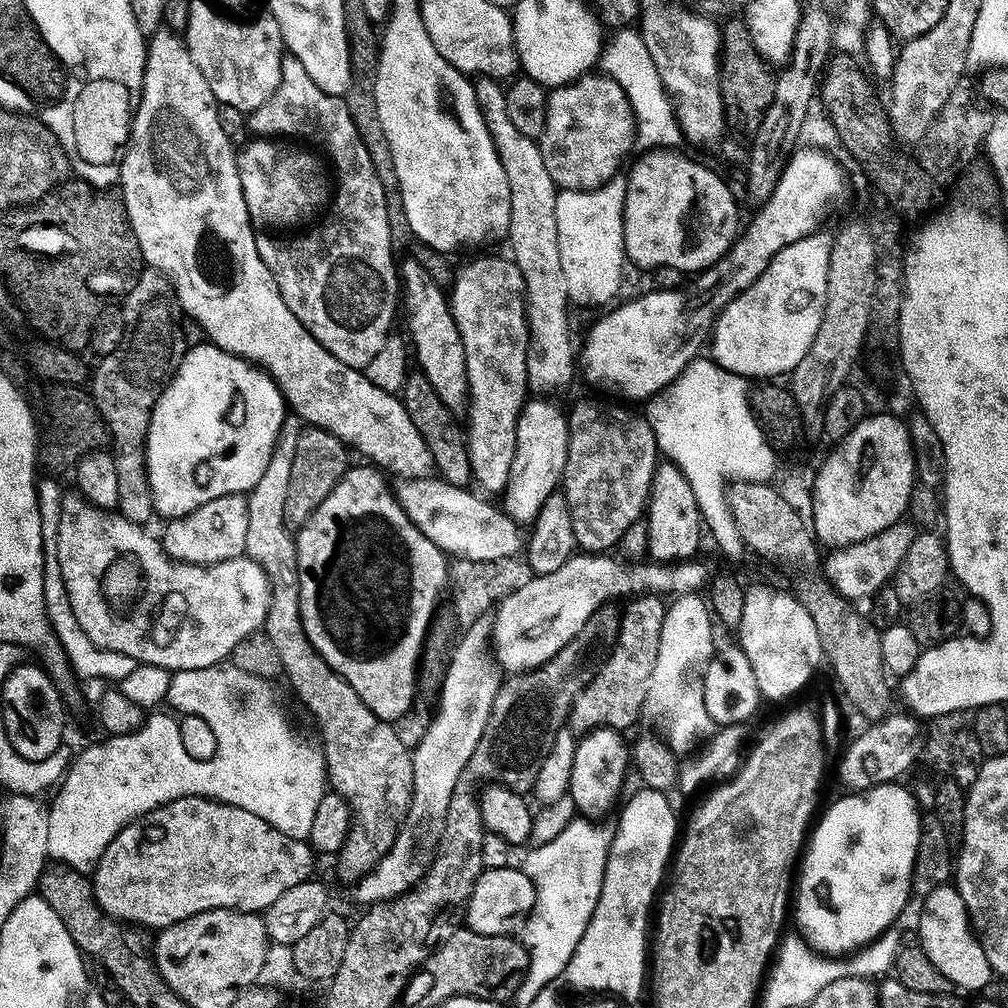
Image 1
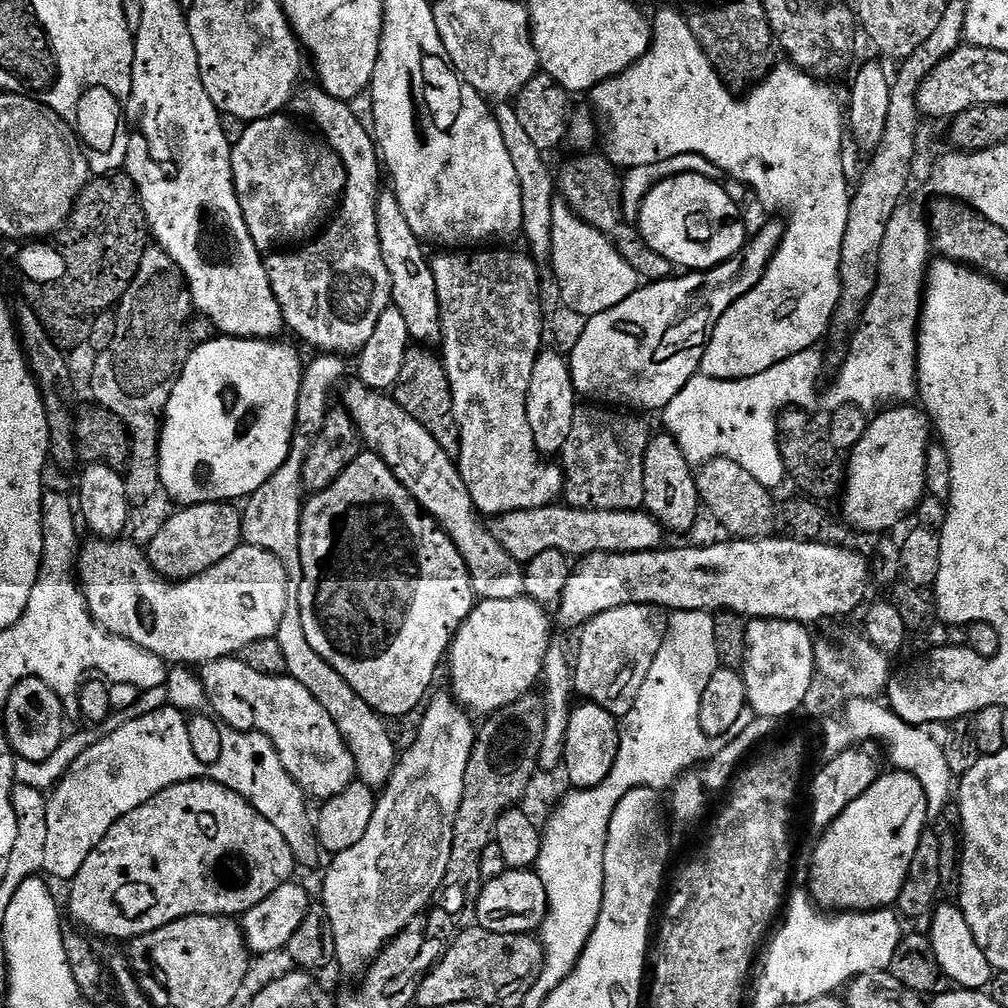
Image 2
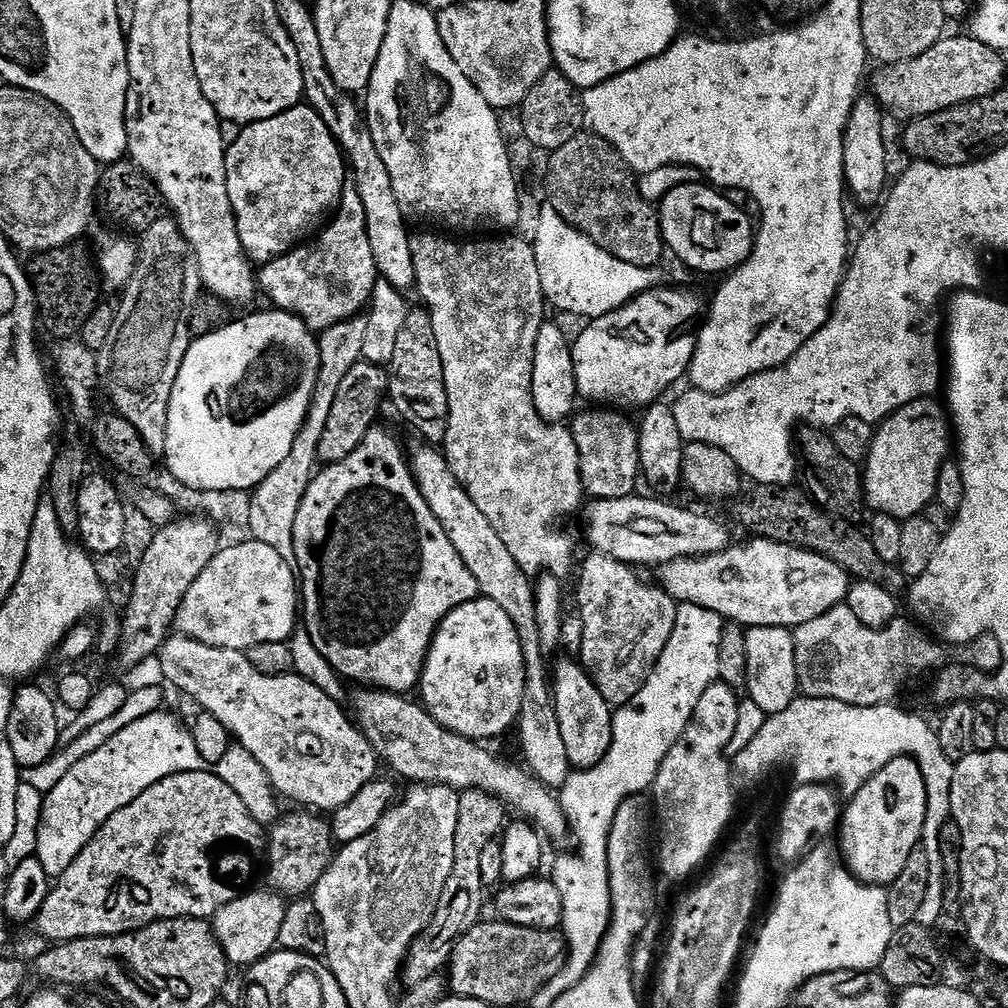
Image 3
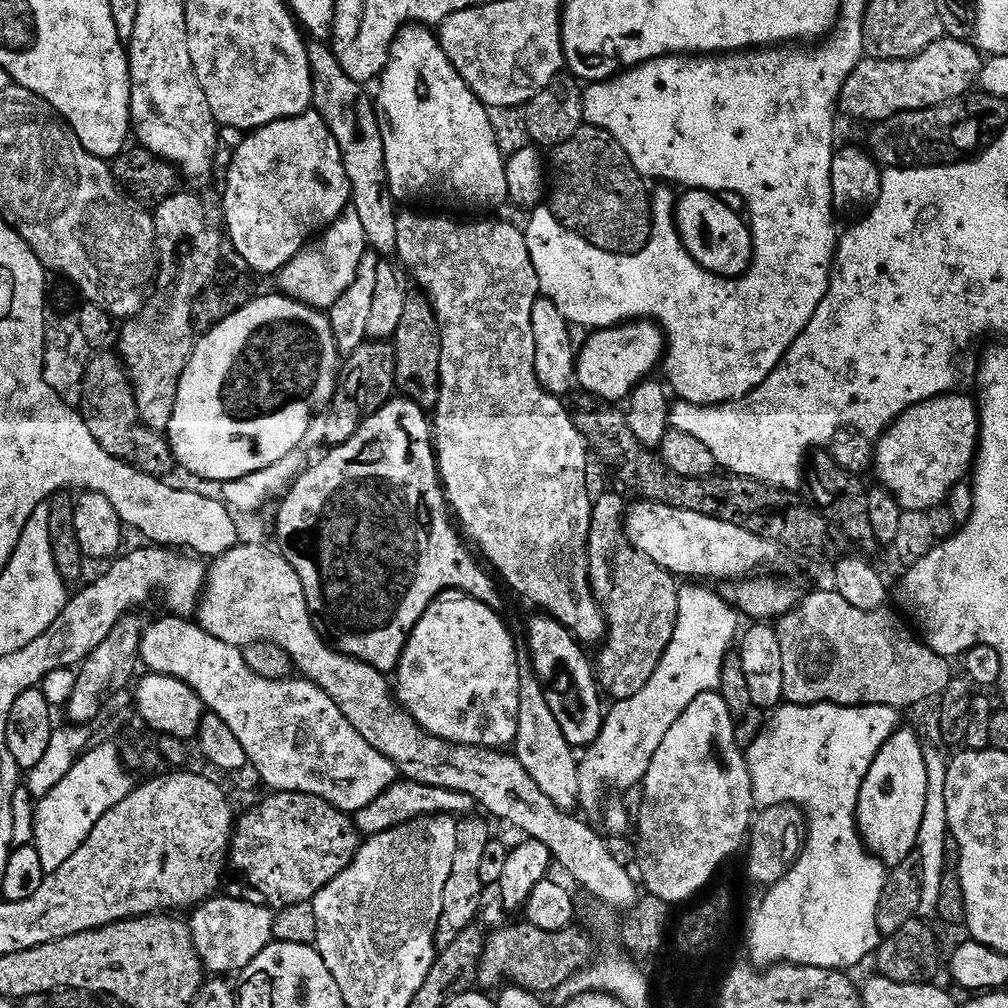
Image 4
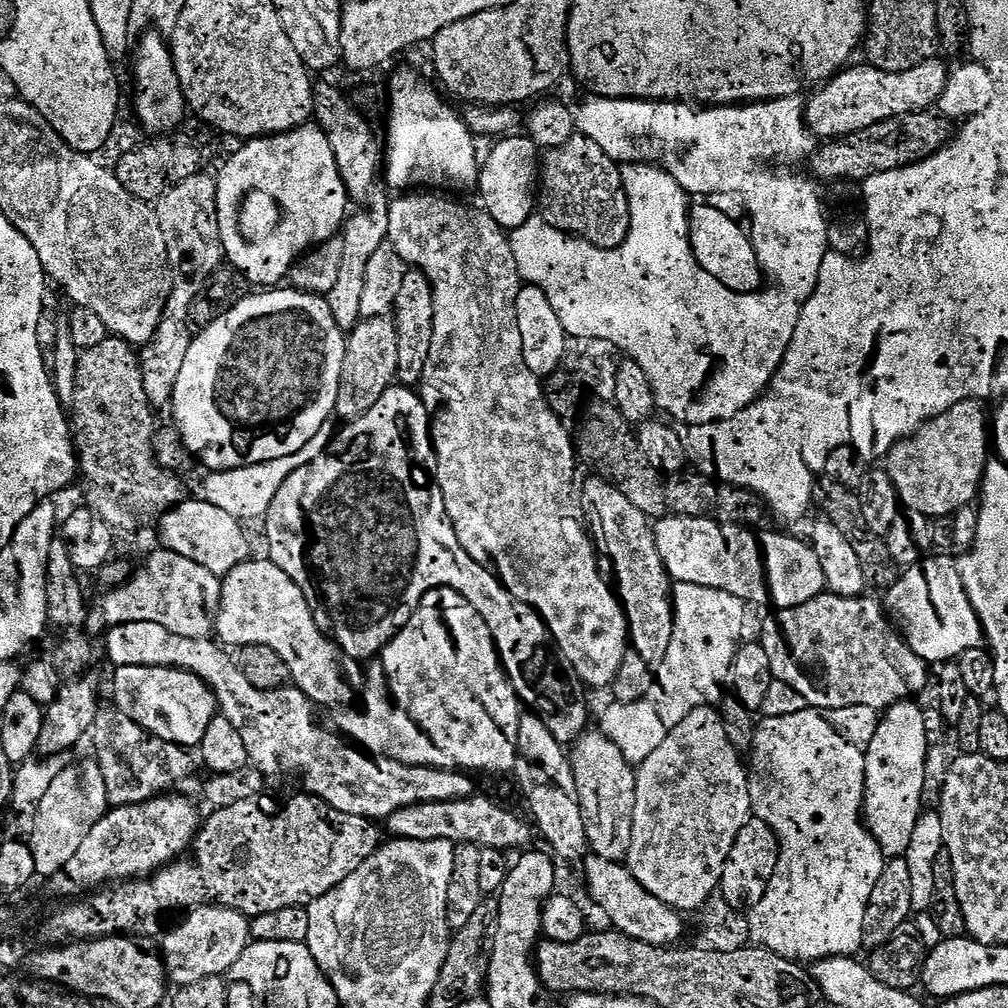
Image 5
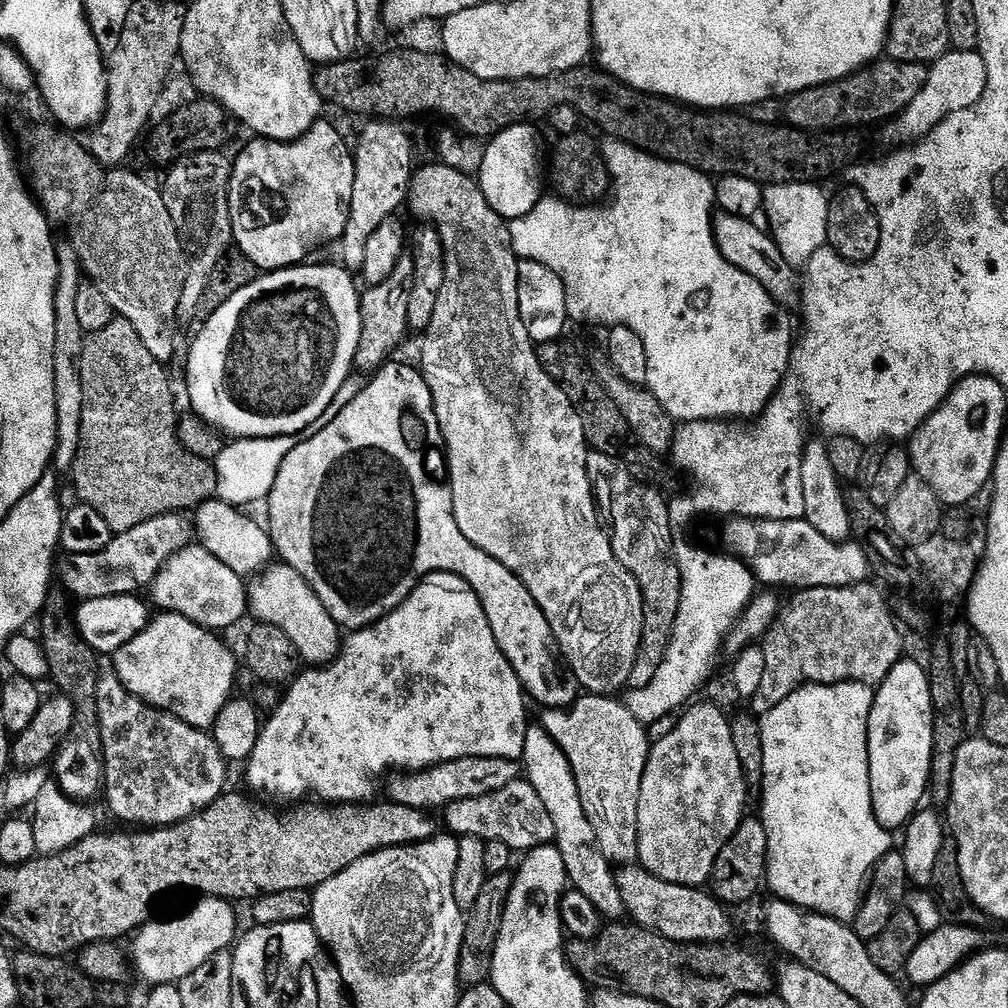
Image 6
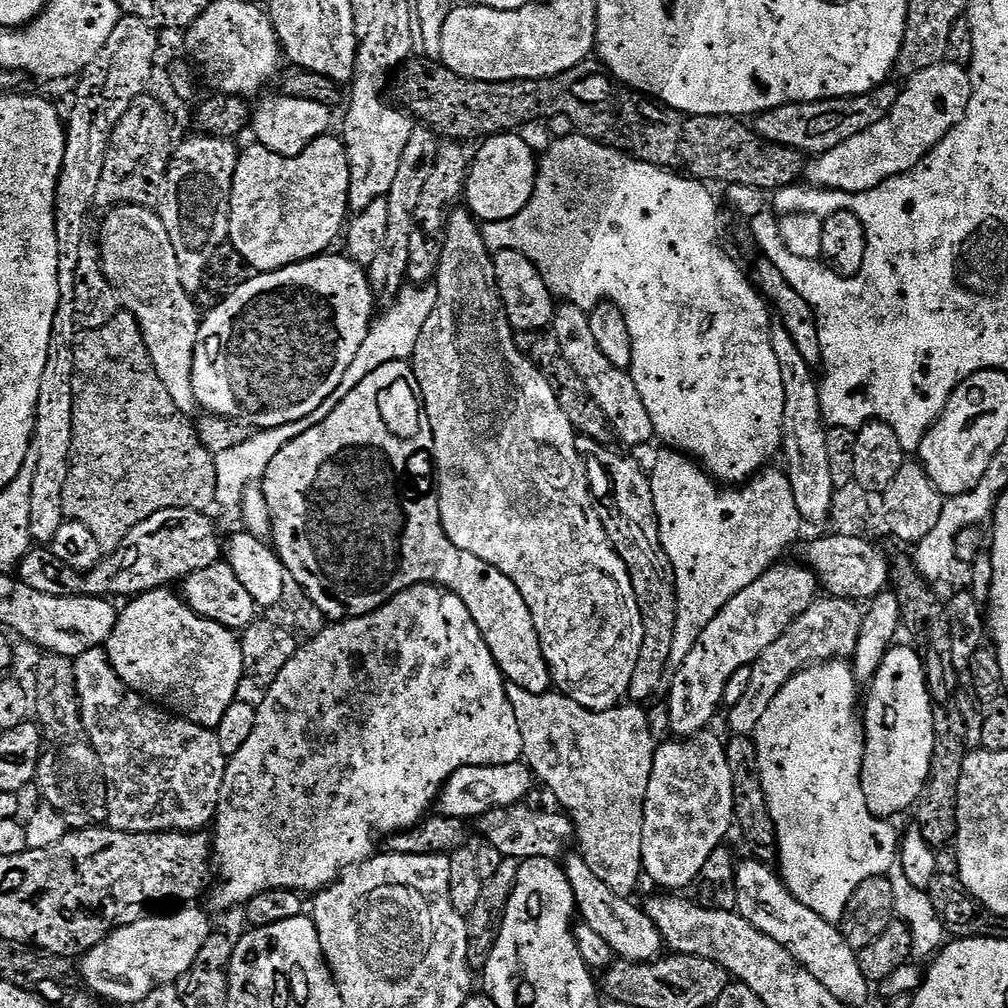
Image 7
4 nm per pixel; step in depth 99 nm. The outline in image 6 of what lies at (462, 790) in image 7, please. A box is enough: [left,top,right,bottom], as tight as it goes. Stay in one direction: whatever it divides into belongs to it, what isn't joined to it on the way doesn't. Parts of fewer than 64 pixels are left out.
[387,758,518,810]

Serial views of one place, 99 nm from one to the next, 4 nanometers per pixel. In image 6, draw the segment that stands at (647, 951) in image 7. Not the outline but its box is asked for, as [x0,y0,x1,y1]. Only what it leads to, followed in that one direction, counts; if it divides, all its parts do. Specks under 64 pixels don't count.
[522,727,625,921]

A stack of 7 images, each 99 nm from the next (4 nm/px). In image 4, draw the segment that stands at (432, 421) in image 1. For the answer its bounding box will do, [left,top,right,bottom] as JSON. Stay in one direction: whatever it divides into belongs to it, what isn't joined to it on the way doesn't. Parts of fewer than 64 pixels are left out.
[392,291,441,410]

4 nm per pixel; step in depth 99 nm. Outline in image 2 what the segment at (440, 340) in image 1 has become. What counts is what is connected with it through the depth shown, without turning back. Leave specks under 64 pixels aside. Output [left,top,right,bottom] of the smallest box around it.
[376,190,440,342]

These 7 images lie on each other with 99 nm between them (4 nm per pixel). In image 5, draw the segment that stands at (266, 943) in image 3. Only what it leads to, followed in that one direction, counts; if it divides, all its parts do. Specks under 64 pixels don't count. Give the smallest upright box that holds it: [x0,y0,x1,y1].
[162,904,252,985]

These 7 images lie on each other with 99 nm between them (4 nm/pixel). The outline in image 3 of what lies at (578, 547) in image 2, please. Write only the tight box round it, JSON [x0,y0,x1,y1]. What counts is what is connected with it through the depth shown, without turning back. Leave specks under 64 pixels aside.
[582,494,730,566]

